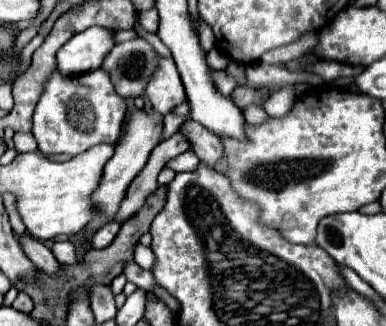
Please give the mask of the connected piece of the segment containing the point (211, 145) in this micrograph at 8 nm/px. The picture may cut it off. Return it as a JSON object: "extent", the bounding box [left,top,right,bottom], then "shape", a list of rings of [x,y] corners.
{"extent":[181,119,225,169],"shape":[[[187,119],[181,127],[181,131],[187,135],[187,139],[193,145],[193,151],[197,153],[197,157],[209,165],[211,169],[215,169],[215,165],[225,157],[223,151],[223,143],[217,135],[213,135],[211,131],[207,131],[205,127],[201,127],[197,121]]]}

